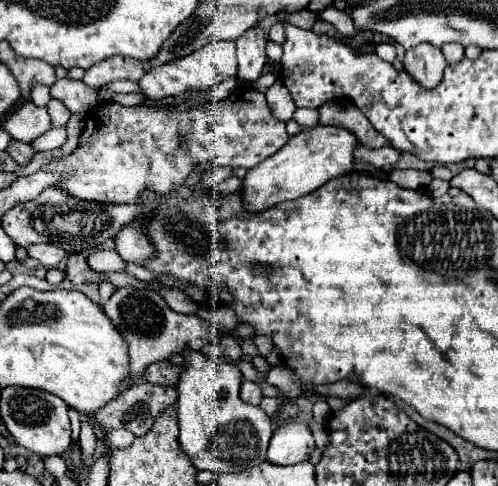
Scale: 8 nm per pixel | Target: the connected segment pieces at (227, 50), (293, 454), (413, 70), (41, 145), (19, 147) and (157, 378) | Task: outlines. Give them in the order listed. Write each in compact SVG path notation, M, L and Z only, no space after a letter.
M214 42L214 44L200 48L198 52L192 52L190 56L172 60L170 64L164 64L164 66L158 66L158 68L146 72L140 80L140 86L148 98L162 100L162 98L180 96L180 94L194 92L194 90L214 88L222 80L236 76L236 72L238 72L238 62L236 62L234 42Z
M286 422L276 426L268 446L266 460L278 466L298 464L302 460L308 460L312 450L314 450L314 436L308 424Z
M418 44L404 54L404 70L424 90L432 90L442 82L446 60L442 50L432 44Z
M52 128L50 132L46 132L46 136L40 136L38 142L34 142L36 150L40 152L48 152L54 148L60 148L66 142L66 128Z
M12 142L6 152L8 152L8 154L14 158L14 162L20 164L20 166L26 166L26 164L32 160L32 156L36 154L34 146L32 146L32 144L24 144L24 142Z
M154 362L146 368L146 380L152 384L160 384L160 386L174 386L178 376L180 376L180 366L172 364L172 362Z

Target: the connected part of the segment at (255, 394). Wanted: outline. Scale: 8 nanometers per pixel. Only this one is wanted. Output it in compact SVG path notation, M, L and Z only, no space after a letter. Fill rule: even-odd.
M244 380L244 382L242 382L240 396L242 396L242 400L244 400L246 404L254 404L254 406L258 406L260 400L262 400L262 390L260 390L260 386L258 386L256 382L248 382L248 380Z

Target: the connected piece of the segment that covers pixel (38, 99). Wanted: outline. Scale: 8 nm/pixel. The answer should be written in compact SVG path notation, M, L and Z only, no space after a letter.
M32 82L32 84L30 84L30 100L36 102L38 106L46 106L48 100L50 100L48 86L44 86L44 84L40 84L40 82Z

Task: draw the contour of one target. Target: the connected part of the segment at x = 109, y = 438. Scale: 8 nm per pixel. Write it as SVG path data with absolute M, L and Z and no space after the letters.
M110 430L106 434L106 442L110 448L128 448L136 436L130 430Z

